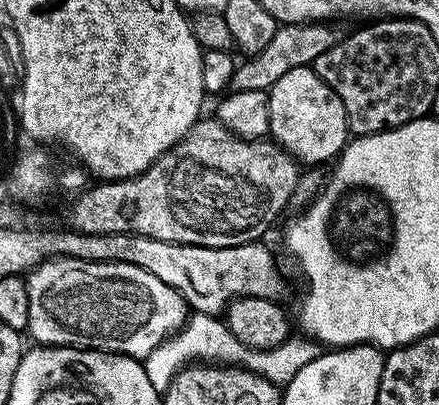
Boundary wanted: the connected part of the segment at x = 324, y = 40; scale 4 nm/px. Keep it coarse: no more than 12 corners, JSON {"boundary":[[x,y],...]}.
{"boundary":[[330,22],[283,24],[235,67],[230,88],[266,92],[313,66],[340,32]]}

